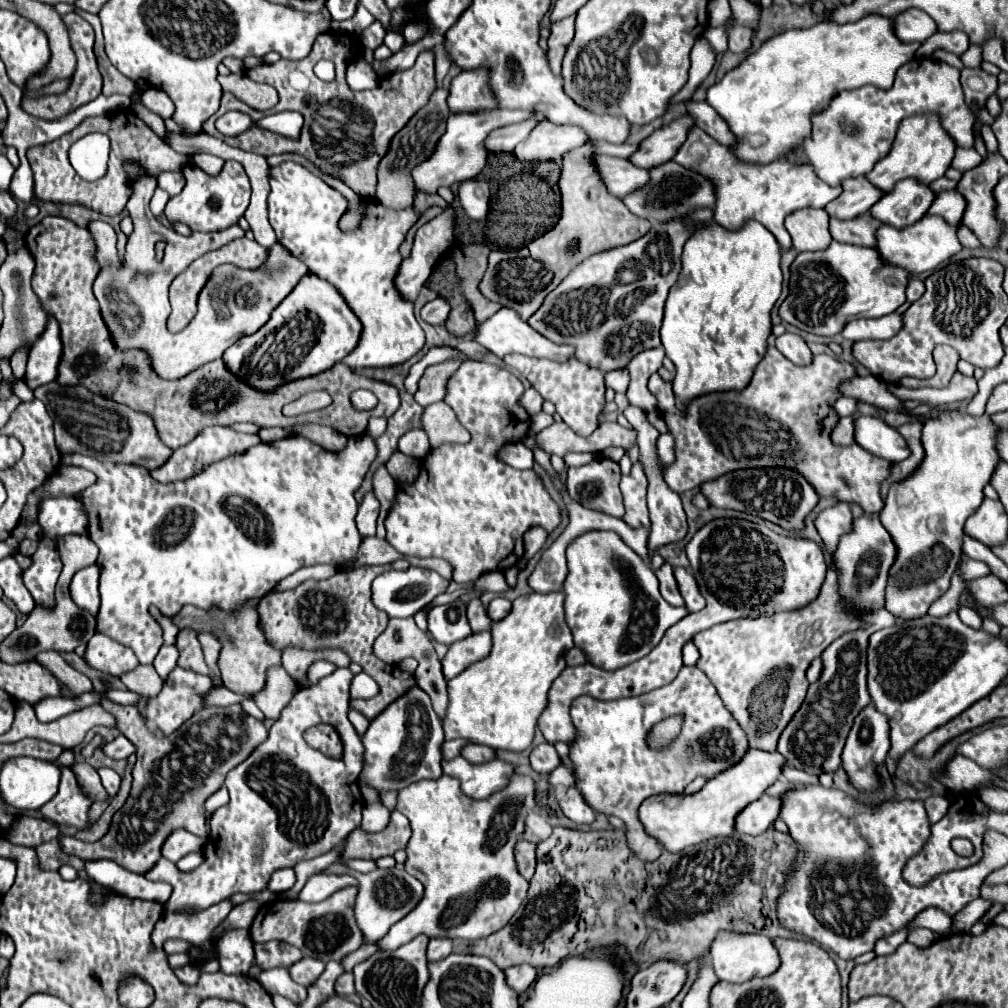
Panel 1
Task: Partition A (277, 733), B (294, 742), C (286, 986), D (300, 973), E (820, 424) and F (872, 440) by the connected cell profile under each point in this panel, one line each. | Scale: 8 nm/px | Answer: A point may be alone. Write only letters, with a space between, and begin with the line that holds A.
A B
C
D
E
F

